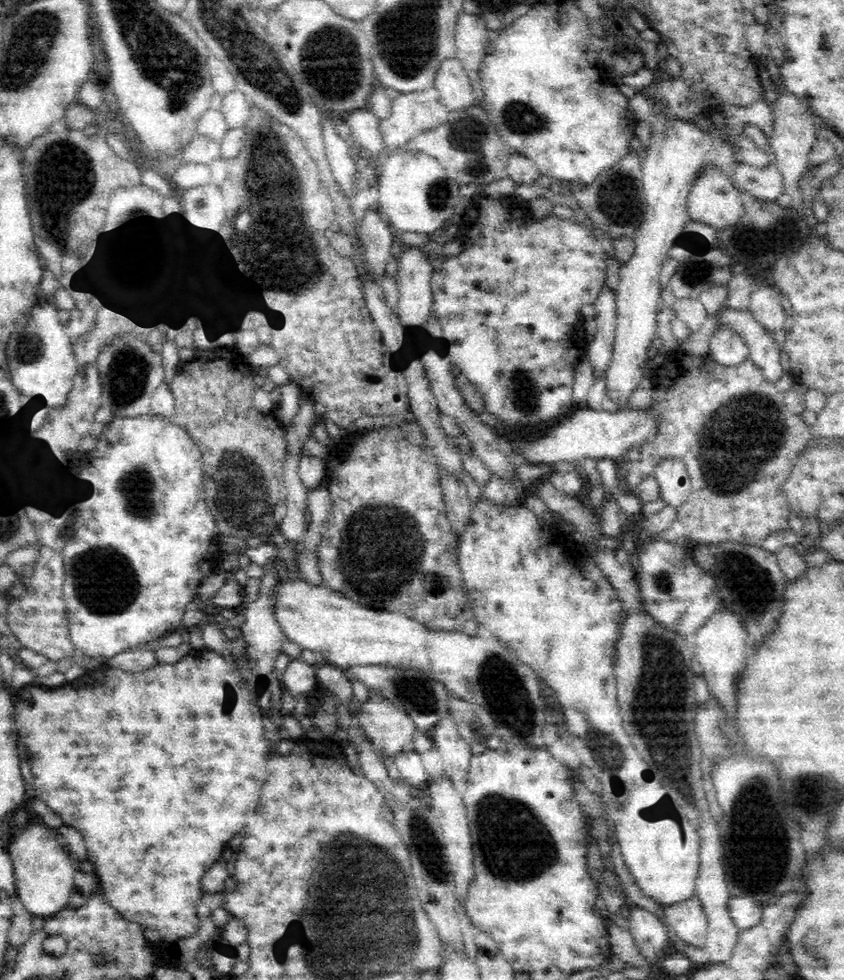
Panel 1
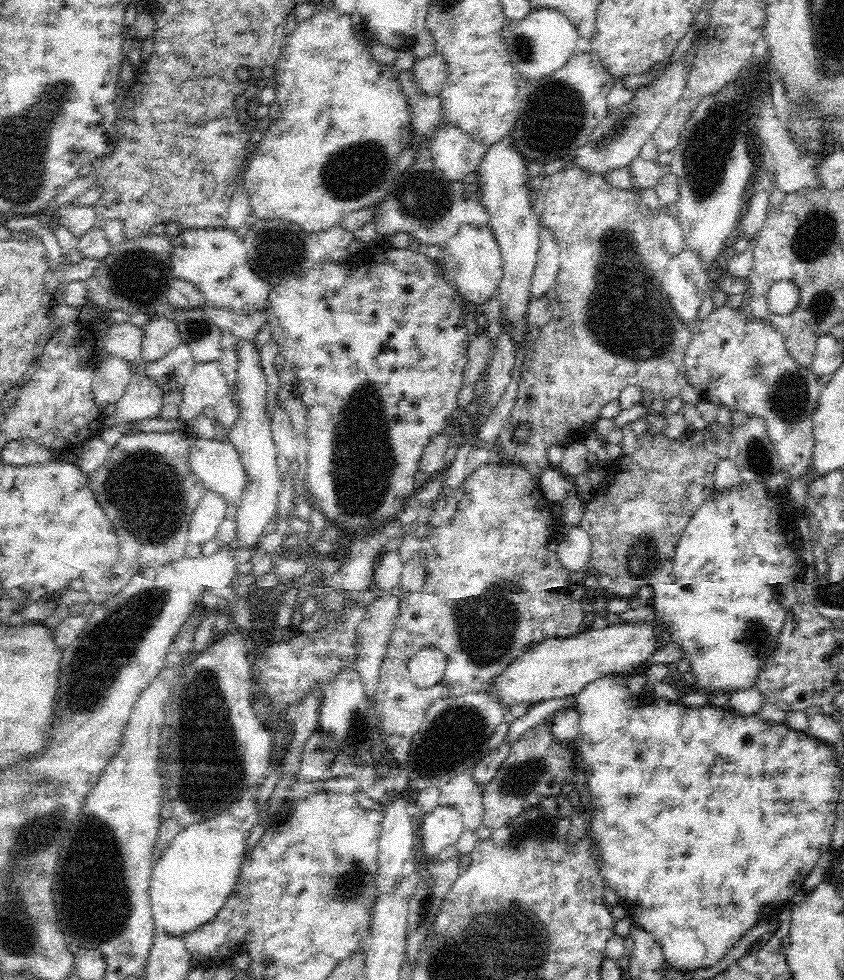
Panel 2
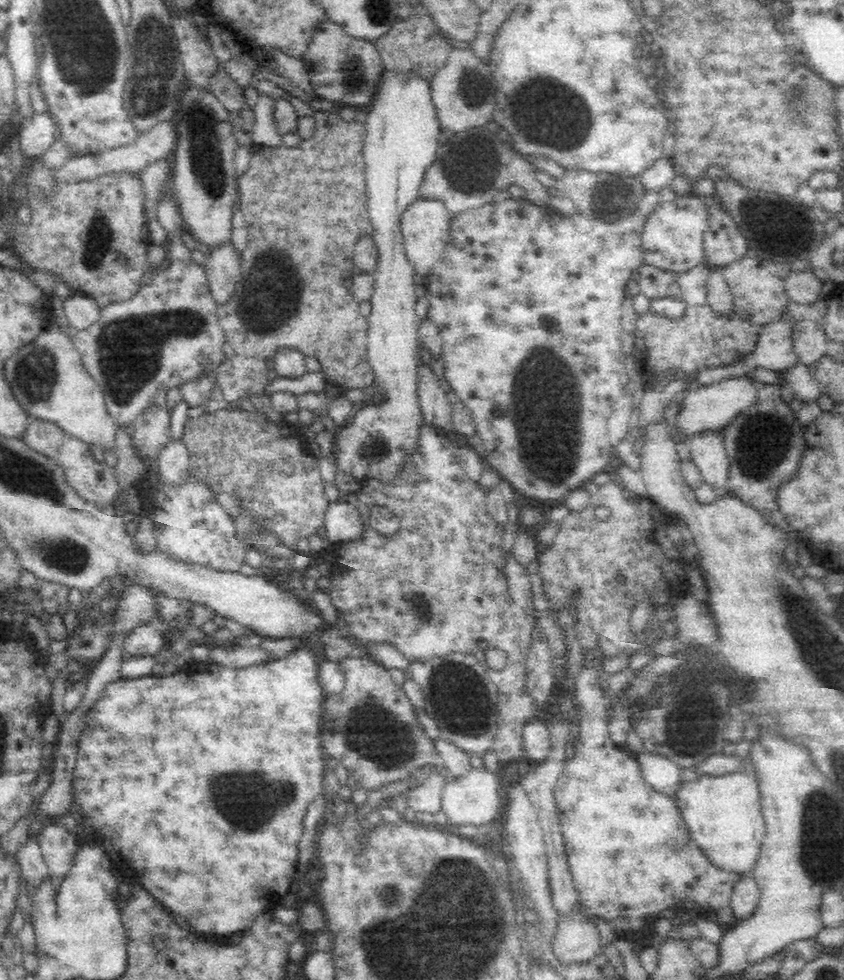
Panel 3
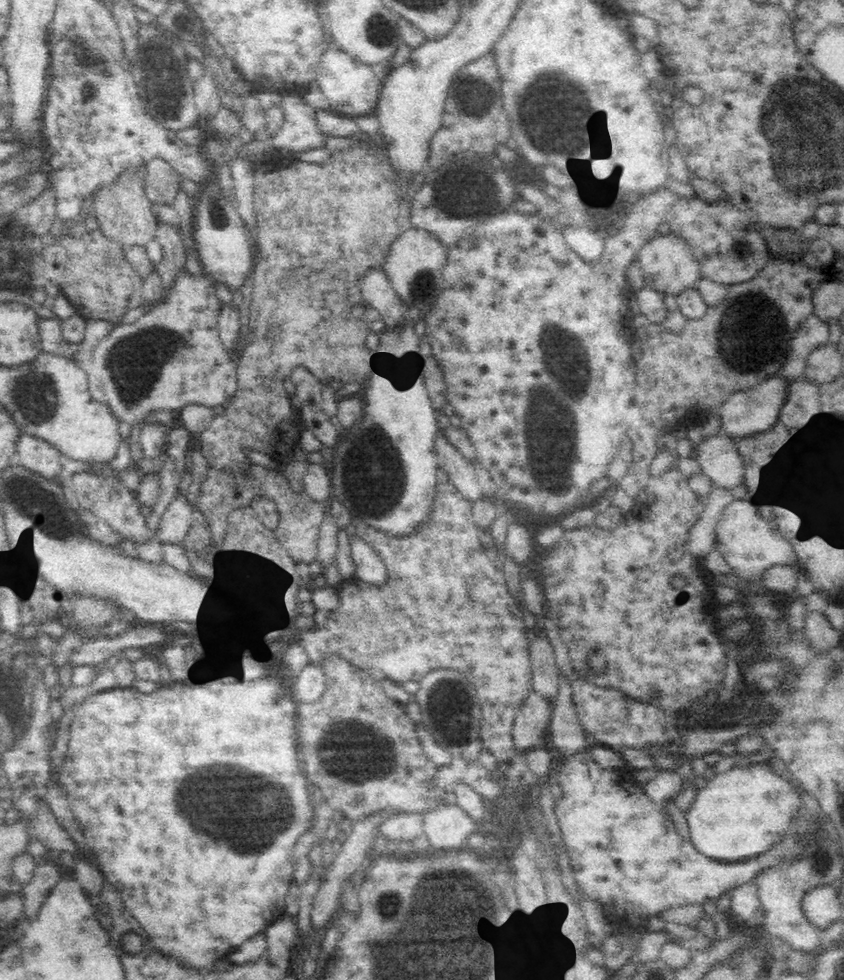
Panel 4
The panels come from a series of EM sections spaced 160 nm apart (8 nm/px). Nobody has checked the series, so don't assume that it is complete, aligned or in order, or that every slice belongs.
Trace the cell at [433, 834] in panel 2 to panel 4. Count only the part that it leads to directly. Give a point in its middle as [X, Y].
[447, 829]

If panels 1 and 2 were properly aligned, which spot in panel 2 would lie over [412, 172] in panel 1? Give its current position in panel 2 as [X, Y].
[474, 227]

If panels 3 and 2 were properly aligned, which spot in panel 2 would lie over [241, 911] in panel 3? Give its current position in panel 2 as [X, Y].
[672, 947]

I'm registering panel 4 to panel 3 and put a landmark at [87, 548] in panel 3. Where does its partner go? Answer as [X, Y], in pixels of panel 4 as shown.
[76, 563]

